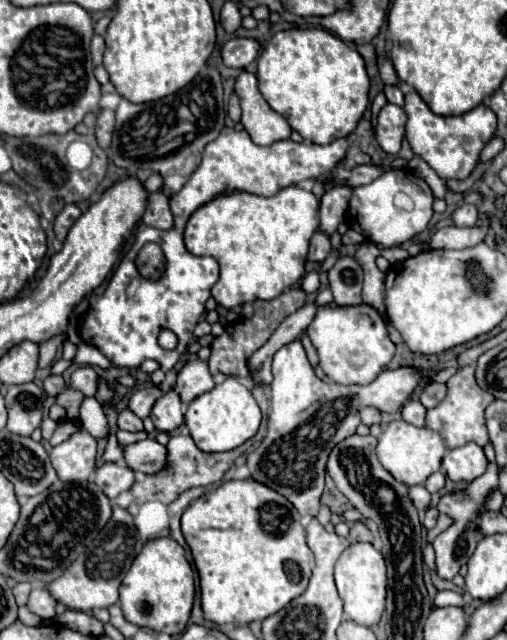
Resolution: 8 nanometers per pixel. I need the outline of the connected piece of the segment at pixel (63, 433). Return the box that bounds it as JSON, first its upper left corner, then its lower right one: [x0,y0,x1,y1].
[49,418,81,446]

